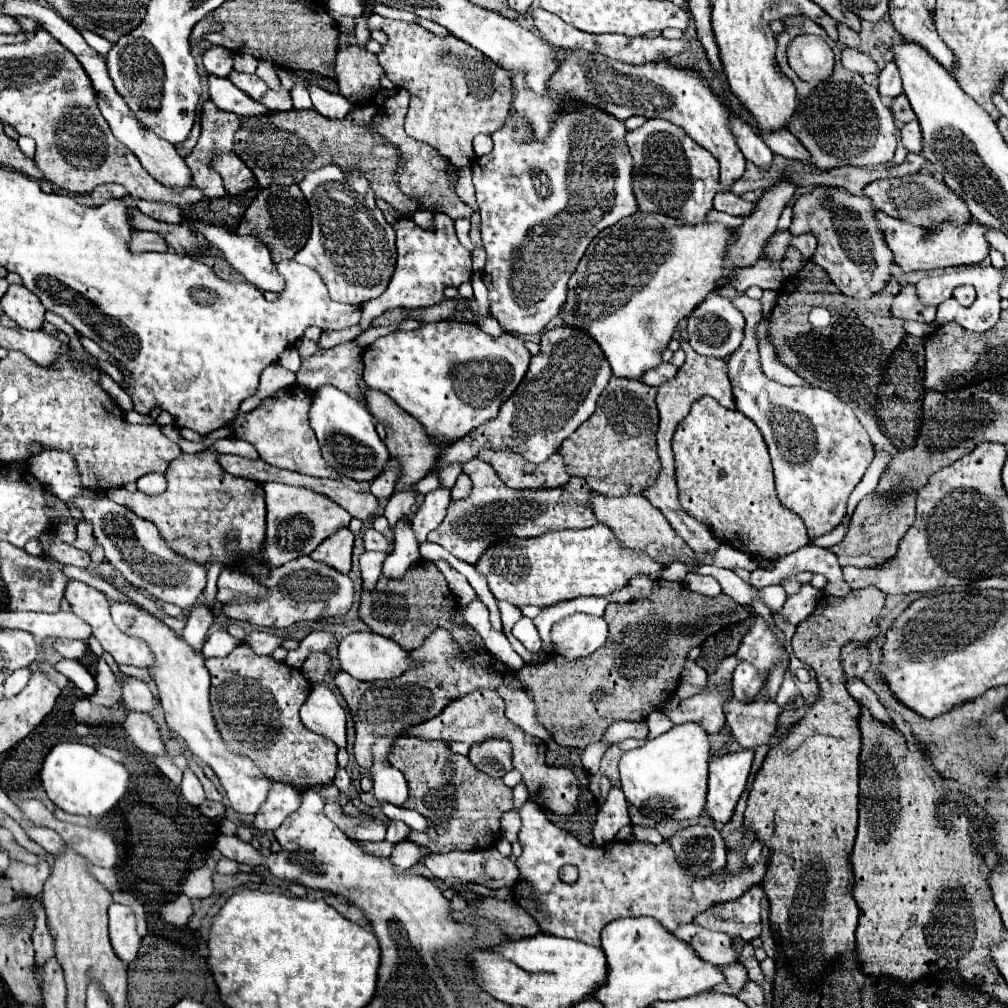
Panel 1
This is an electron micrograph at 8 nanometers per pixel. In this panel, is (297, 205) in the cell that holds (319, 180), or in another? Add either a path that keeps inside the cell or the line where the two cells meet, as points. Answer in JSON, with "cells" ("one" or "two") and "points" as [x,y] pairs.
{"cells":"two","points":[[294,258],[297,252],[307,243],[311,235],[312,224],[311,211],[299,185]]}

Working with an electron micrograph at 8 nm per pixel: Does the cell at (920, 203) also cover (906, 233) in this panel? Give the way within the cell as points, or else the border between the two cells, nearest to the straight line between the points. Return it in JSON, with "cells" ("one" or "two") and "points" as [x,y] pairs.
{"cells":"two","points":[[885,214],[903,220],[903,222],[910,222],[921,228],[928,228],[929,230],[936,230],[941,224]]}

